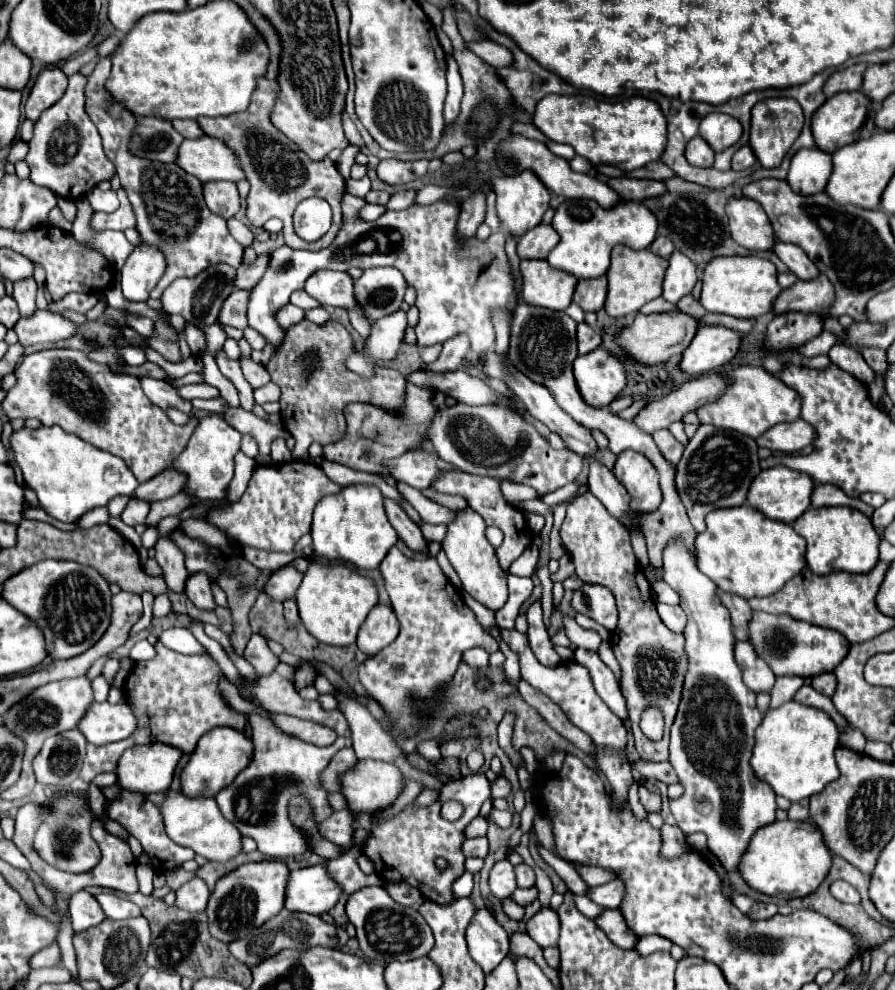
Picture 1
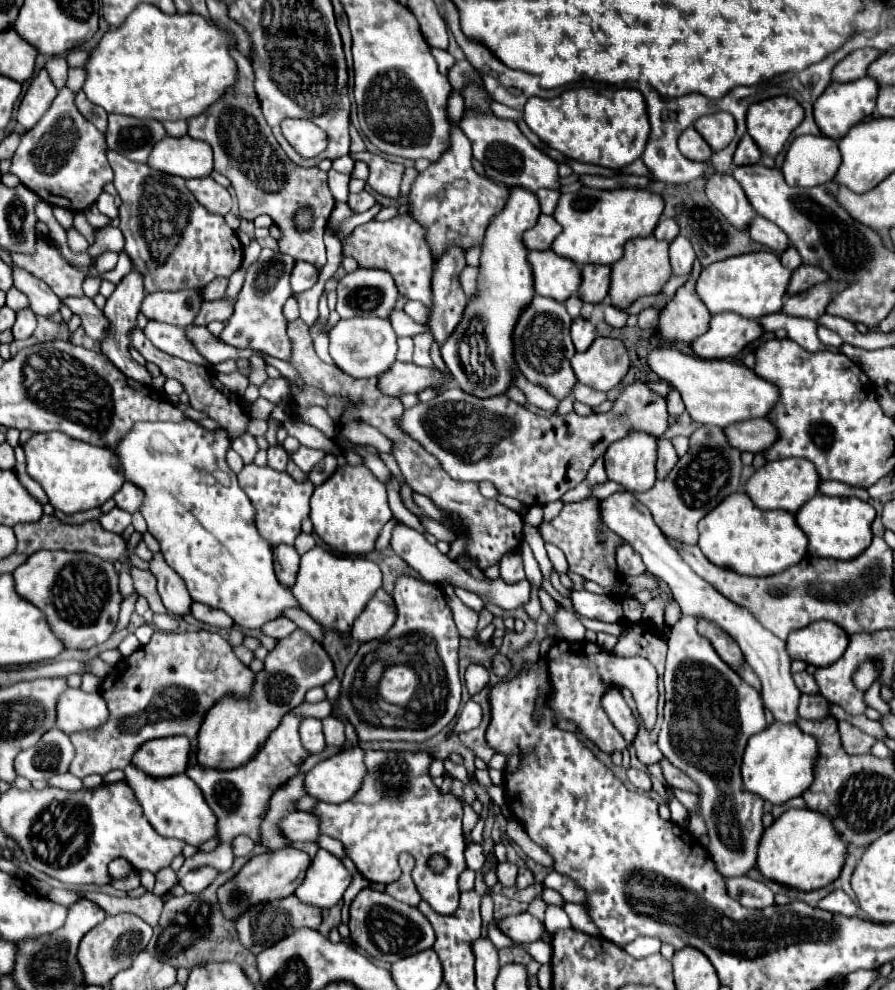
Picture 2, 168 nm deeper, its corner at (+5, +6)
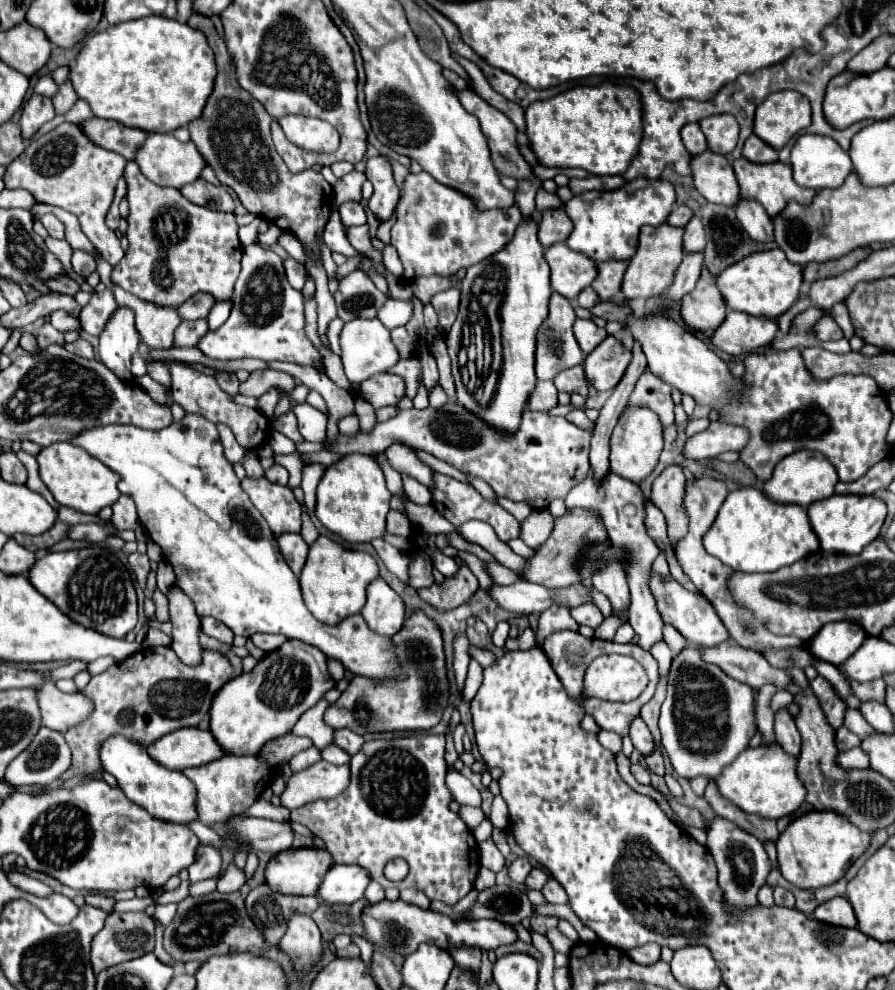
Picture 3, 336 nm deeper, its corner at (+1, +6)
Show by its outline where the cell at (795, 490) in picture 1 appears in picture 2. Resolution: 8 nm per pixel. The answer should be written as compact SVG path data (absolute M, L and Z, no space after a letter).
M777 459L765 463L759 471L753 473L753 477L745 485L745 493L759 509L783 509L789 513L797 513L803 503L815 497L819 489L817 475L819 473L815 471L815 465L807 459Z

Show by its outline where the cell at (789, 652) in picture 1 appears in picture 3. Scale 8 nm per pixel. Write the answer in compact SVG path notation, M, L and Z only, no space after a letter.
M827 623L809 639L809 653L821 661L843 665L863 643L865 631L857 623Z

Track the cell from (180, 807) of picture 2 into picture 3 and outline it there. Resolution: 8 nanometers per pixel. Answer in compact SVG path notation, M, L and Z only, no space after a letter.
M113 735L101 747L101 763L103 769L119 781L119 787L127 795L127 799L141 805L145 811L149 811L151 817L157 817L167 823L181 823L181 825L187 825L189 821L195 821L199 817L197 789L191 783L191 779L187 779L181 771L171 771L155 763L147 755L143 745L127 741L121 735Z

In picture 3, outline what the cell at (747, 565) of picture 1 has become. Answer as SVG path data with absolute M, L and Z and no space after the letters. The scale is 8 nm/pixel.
M741 487L727 495L711 529L703 535L707 553L721 559L735 571L769 573L803 559L819 549L819 539L813 533L807 511L799 505L779 505L769 501L755 487Z

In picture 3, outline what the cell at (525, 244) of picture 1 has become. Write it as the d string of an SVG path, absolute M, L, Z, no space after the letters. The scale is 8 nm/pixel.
M563 209L543 211L543 219L539 223L539 241L543 247L551 247L555 243L565 241L571 231L573 231L573 223Z

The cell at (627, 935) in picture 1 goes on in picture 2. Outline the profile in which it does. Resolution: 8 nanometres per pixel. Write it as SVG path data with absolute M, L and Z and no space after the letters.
M565 903L565 905L561 905L561 907L563 907L563 911L569 915L571 925L573 925L575 929L579 929L579 931L583 931L583 933L589 933L589 935L597 935L597 927L595 927L595 923L589 919L589 915L587 915L587 911L585 911L583 905Z

